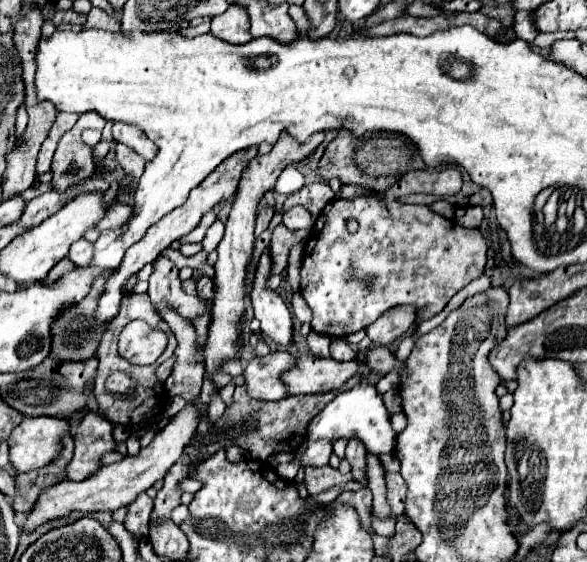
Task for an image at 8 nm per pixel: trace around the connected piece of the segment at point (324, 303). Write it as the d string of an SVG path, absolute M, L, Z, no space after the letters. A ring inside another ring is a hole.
M453 168L415 170L405 174L385 194L373 194L369 198L353 200L337 198L323 208L311 230L311 236L305 246L307 250L301 262L301 296L307 300L313 312L311 326L315 332L331 338L345 338L357 330L367 328L385 310L399 304L415 306L415 324L419 324L437 316L455 292L465 288L475 278L483 276L487 262L487 242L483 240L479 230L463 228L457 222L431 212L427 206L405 204L399 200L405 194L431 194L431 188L441 188L441 194L457 194L461 190L461 172ZM347 218L355 218L359 222L357 234L347 232Z

